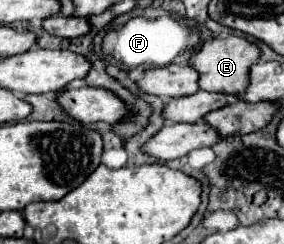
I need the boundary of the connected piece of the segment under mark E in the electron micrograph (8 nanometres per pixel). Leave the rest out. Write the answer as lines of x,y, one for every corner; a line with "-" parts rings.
236,35
214,37
202,45
190,59
190,65
200,73
200,89
218,91
226,95
242,95
246,85
250,85
250,67
260,59
260,49

